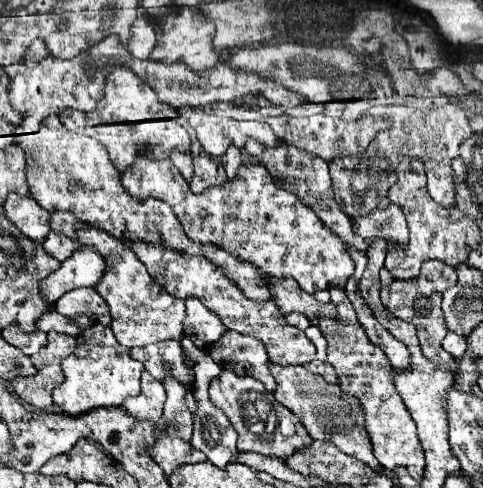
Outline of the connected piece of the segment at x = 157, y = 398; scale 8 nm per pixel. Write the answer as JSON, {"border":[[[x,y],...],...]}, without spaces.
{"border":[[[149,372],[141,376],[141,394],[135,398],[125,400],[121,406],[125,412],[139,420],[151,420],[153,424],[159,422],[165,404],[165,388],[159,380],[155,380]]]}

